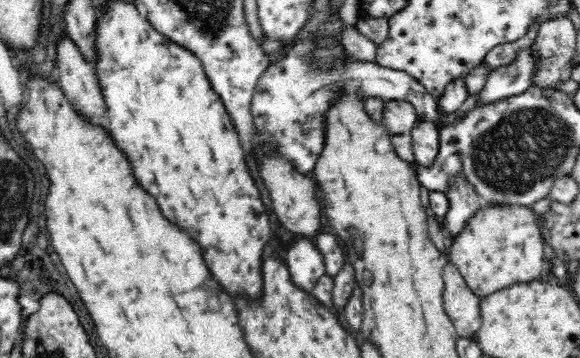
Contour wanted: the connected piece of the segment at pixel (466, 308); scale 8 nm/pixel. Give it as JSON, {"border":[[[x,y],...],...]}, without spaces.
{"border":[[[448,261],[443,270],[443,306],[457,335],[473,339],[481,326],[480,297],[468,287],[459,270]]]}

